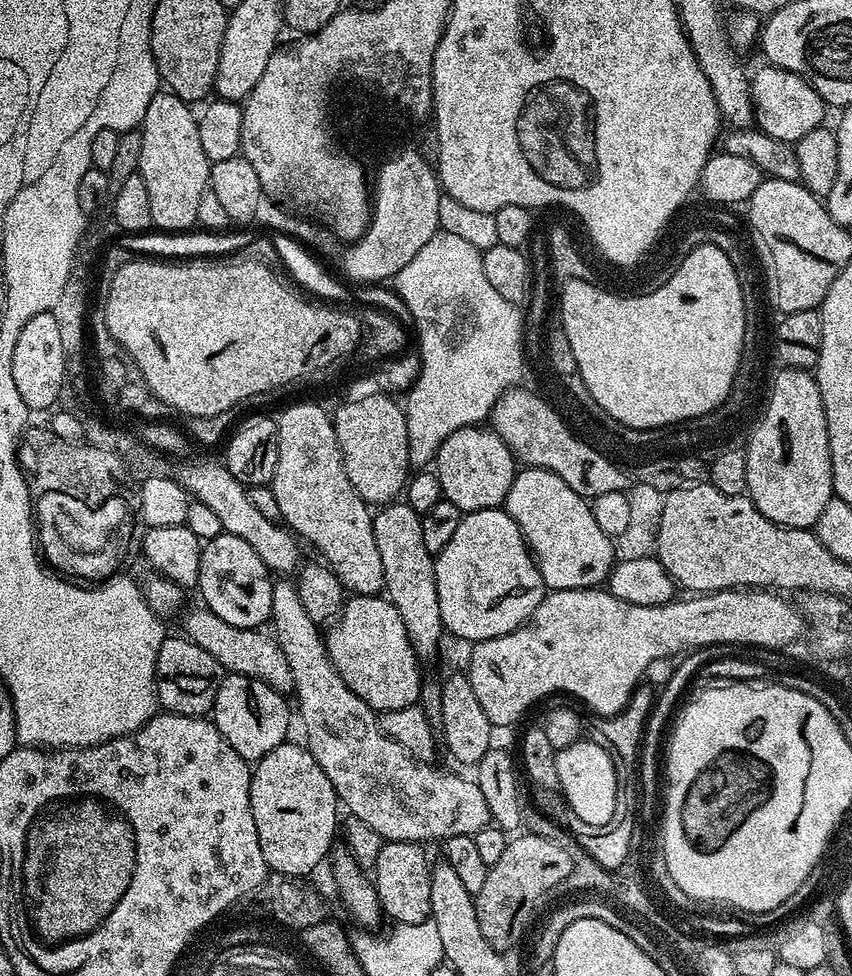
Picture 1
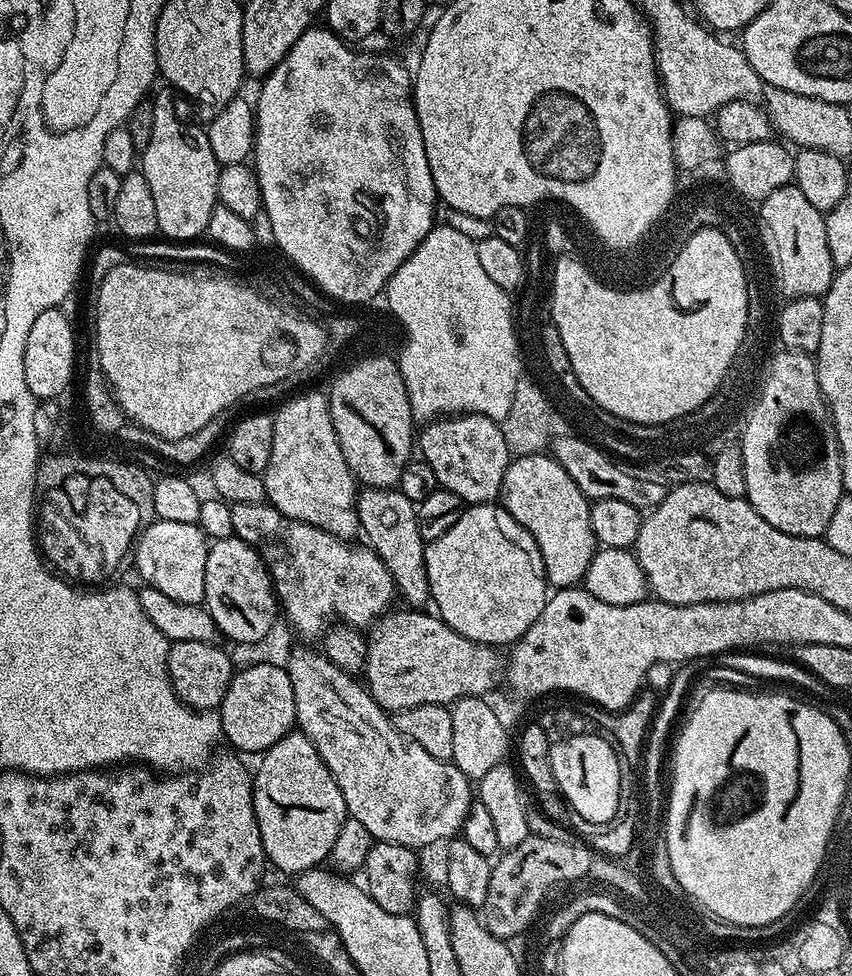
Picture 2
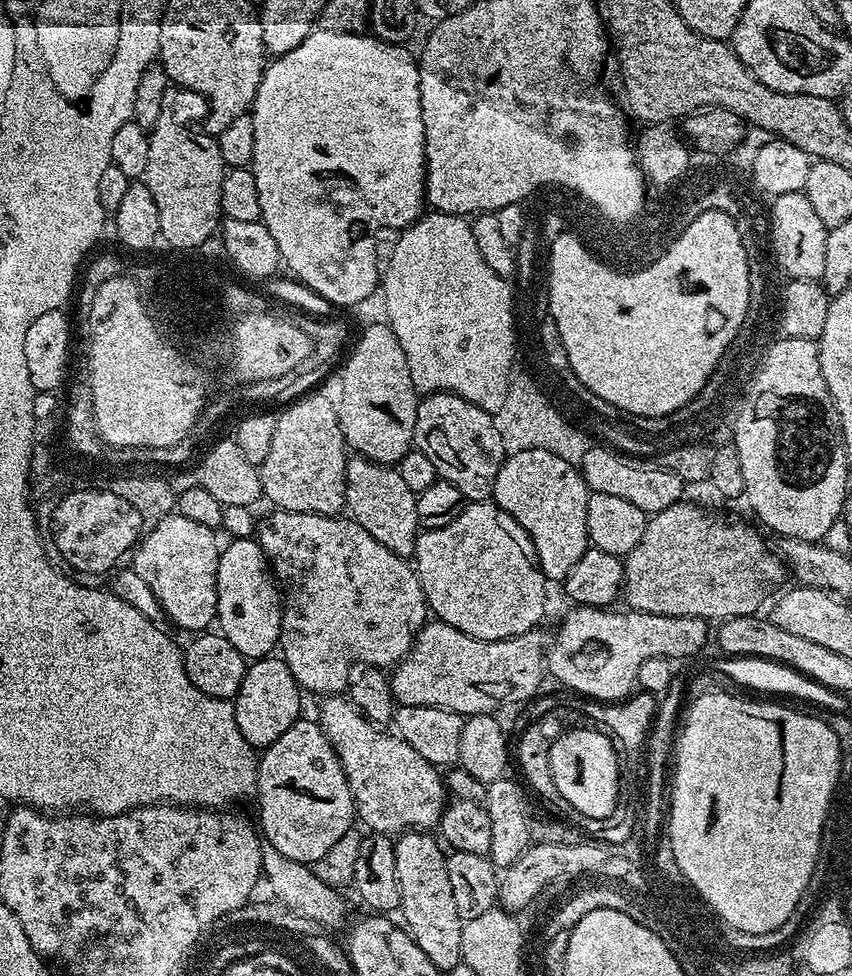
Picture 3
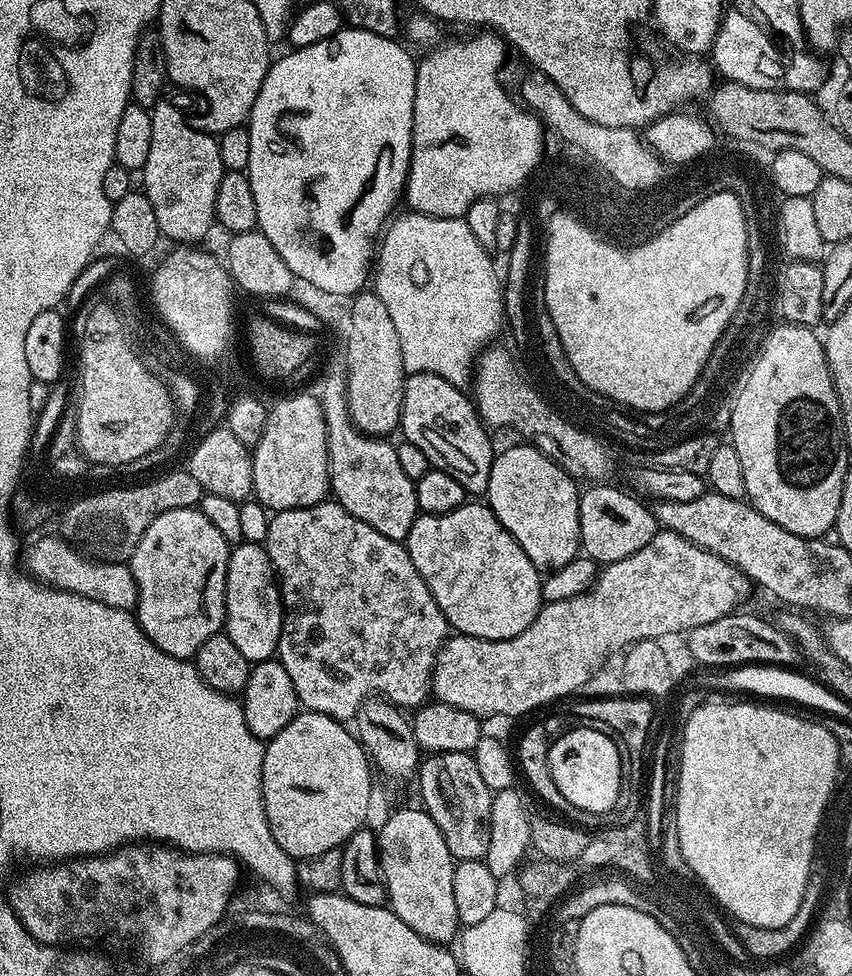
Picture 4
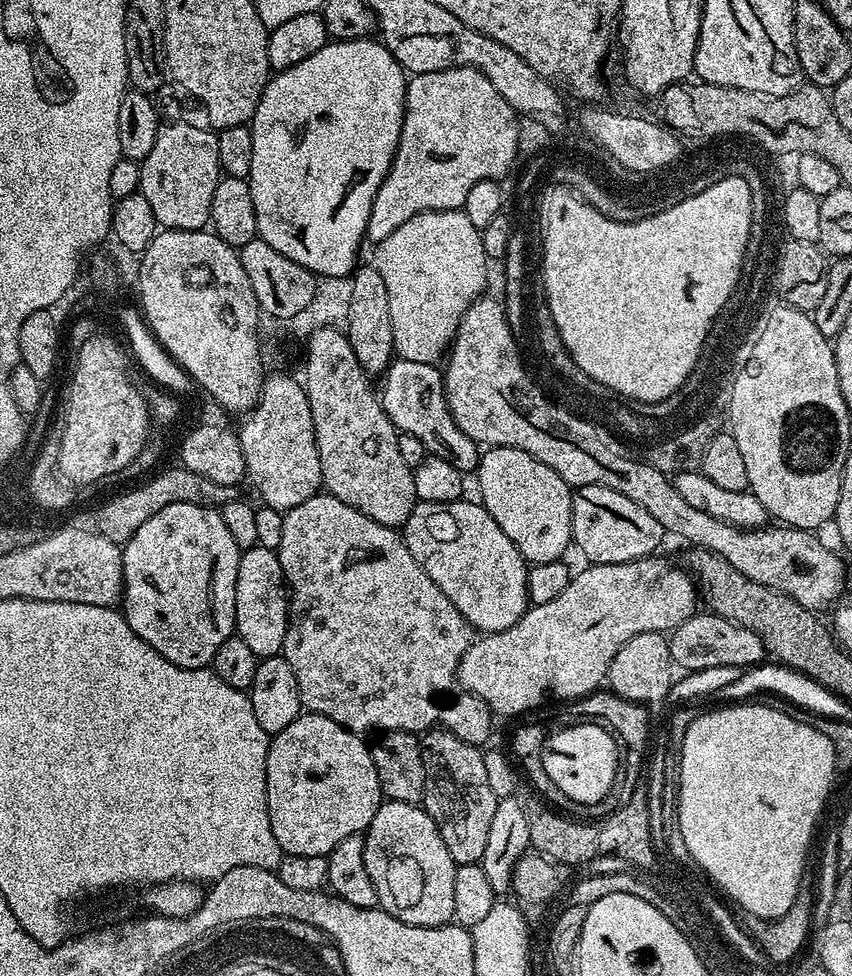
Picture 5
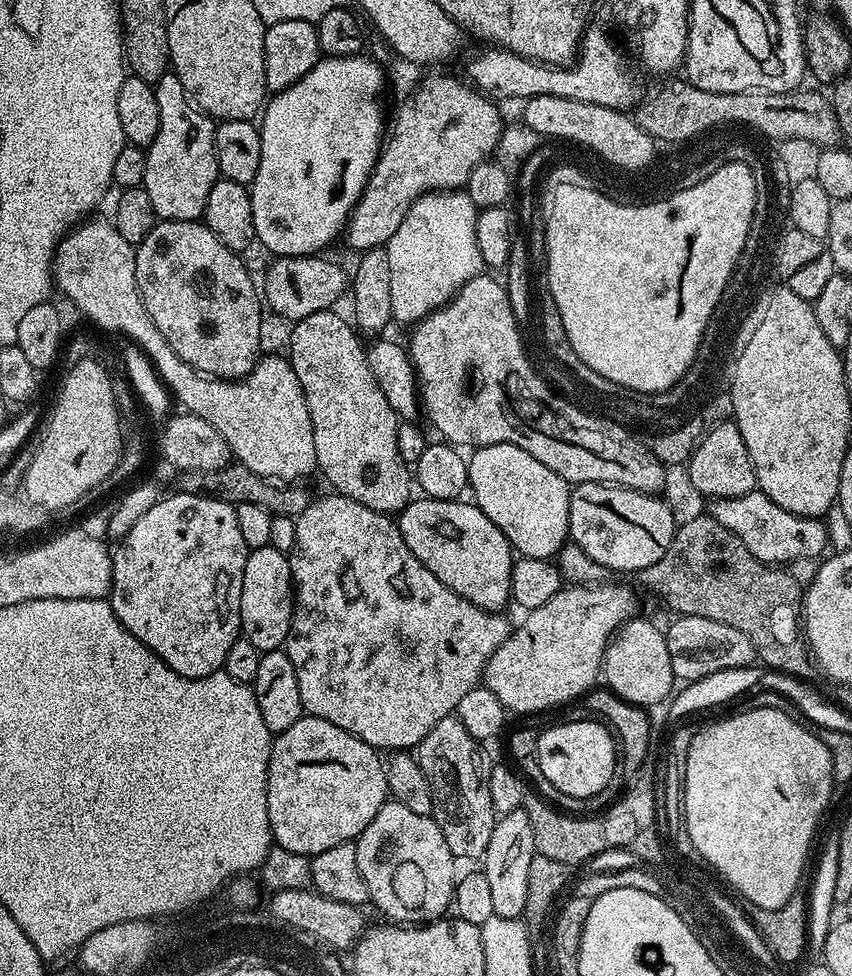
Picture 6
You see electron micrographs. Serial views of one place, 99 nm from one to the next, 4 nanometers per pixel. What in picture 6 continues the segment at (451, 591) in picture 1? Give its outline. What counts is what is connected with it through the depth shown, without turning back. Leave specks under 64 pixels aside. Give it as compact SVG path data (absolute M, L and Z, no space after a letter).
M413 498L398 514L400 533L414 558L454 594L485 610L500 610L510 600L510 574L514 549L506 534L486 518L475 503L458 500Z

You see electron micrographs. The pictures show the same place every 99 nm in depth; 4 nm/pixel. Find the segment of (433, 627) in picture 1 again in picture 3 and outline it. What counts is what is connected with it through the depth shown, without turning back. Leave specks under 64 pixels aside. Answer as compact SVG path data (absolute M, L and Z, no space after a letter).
M353 455L346 466L344 486L347 515L394 554L411 557L416 551L420 528L418 506L416 493L406 486L406 482L402 482L400 471L387 464L367 460L364 456Z

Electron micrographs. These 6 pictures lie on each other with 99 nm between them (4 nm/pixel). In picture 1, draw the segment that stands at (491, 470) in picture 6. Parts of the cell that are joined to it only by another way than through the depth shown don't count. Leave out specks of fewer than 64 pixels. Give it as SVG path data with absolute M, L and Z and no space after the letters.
M521 467L510 486L506 511L520 527L520 532L524 535L524 540L528 544L536 564L540 568L544 583L549 589L594 588L607 581L614 563L614 557L612 557L613 537L605 534L602 526L598 526L598 522L594 522L591 503L574 490L570 490L570 486L566 486L566 482L562 482L562 478L558 478L558 474L545 468Z

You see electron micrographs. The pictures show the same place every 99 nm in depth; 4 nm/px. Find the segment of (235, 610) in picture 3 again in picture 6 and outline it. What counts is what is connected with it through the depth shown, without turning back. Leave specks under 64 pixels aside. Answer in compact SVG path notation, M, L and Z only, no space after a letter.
M271 546L251 549L246 558L246 570L242 570L239 631L243 639L250 641L261 654L283 649L293 607L294 585L287 555Z

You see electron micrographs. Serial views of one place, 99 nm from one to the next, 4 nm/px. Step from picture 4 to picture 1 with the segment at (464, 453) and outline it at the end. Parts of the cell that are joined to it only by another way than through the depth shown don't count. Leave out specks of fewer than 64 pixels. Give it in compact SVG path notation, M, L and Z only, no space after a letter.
M473 426L454 430L446 442L436 451L434 471L442 482L445 500L454 502L461 514L499 508L507 501L510 486L518 471L518 461L502 442L497 432L488 426Z

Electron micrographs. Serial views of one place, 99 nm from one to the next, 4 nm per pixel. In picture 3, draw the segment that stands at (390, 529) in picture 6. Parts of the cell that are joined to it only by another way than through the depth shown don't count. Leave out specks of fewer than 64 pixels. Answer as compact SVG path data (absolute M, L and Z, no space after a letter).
M273 511L272 524L261 523L258 528L258 543L266 554L269 564L272 565L272 575L276 577L282 588L282 611L280 613L280 643L279 655L286 662L290 674L294 674L296 683L305 693L317 692L320 698L340 694L347 689L347 676L354 663L366 663L372 667L383 670L391 669L403 660L405 654L412 649L416 635L424 627L430 616L427 600L424 599L424 591L420 585L420 579L416 576L416 569L405 557L394 554L382 542L378 542L367 530L362 530L358 522L343 515L323 516L317 512L286 512Z

